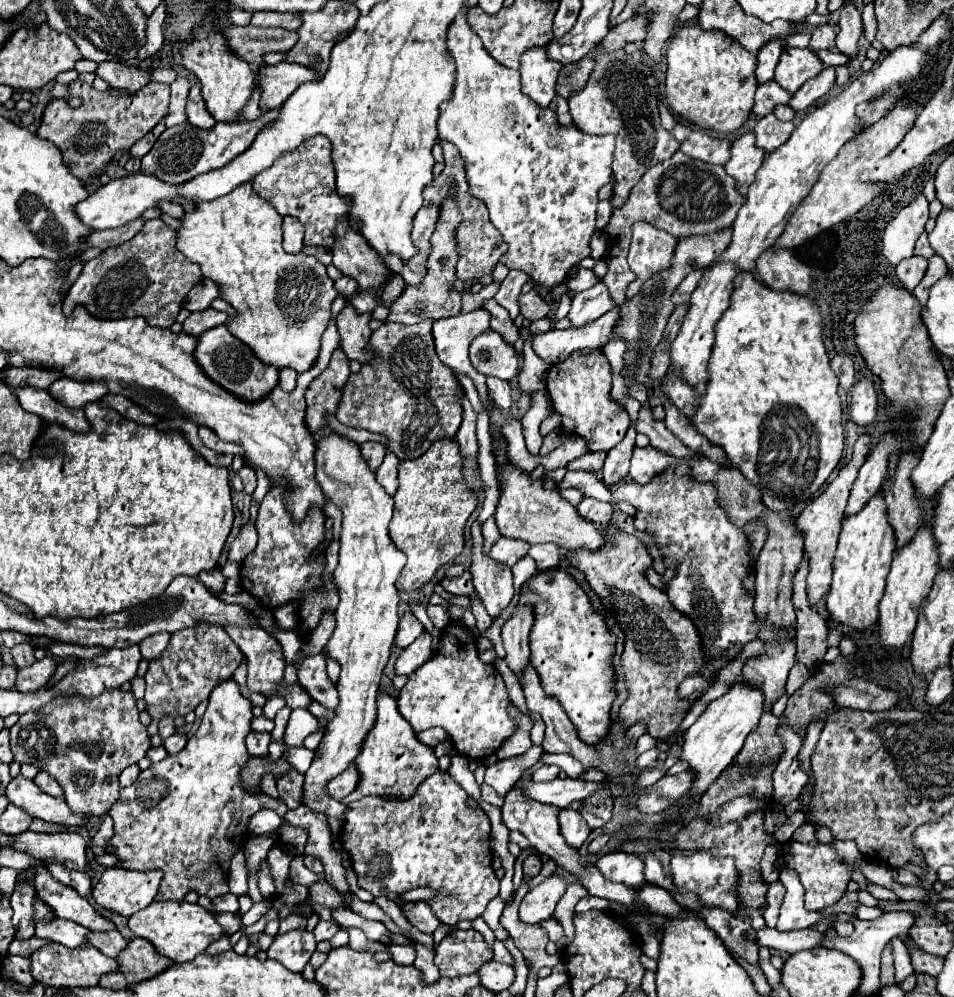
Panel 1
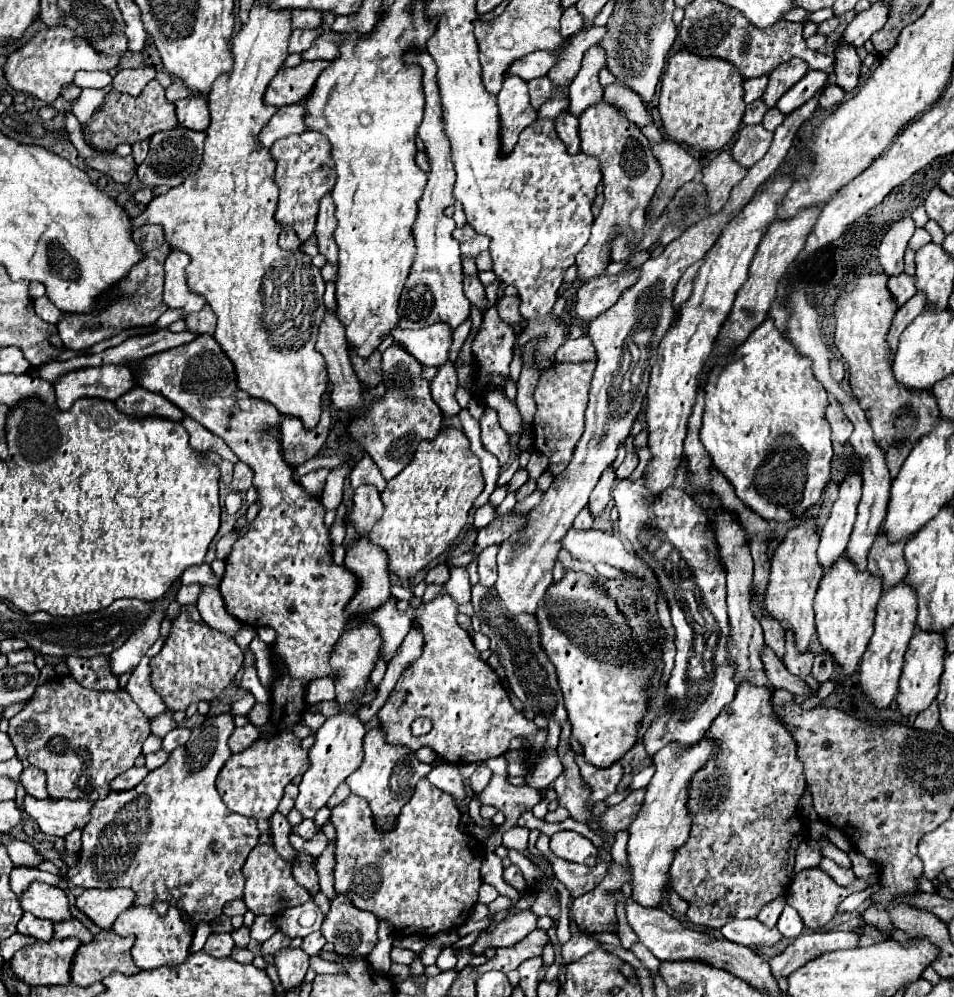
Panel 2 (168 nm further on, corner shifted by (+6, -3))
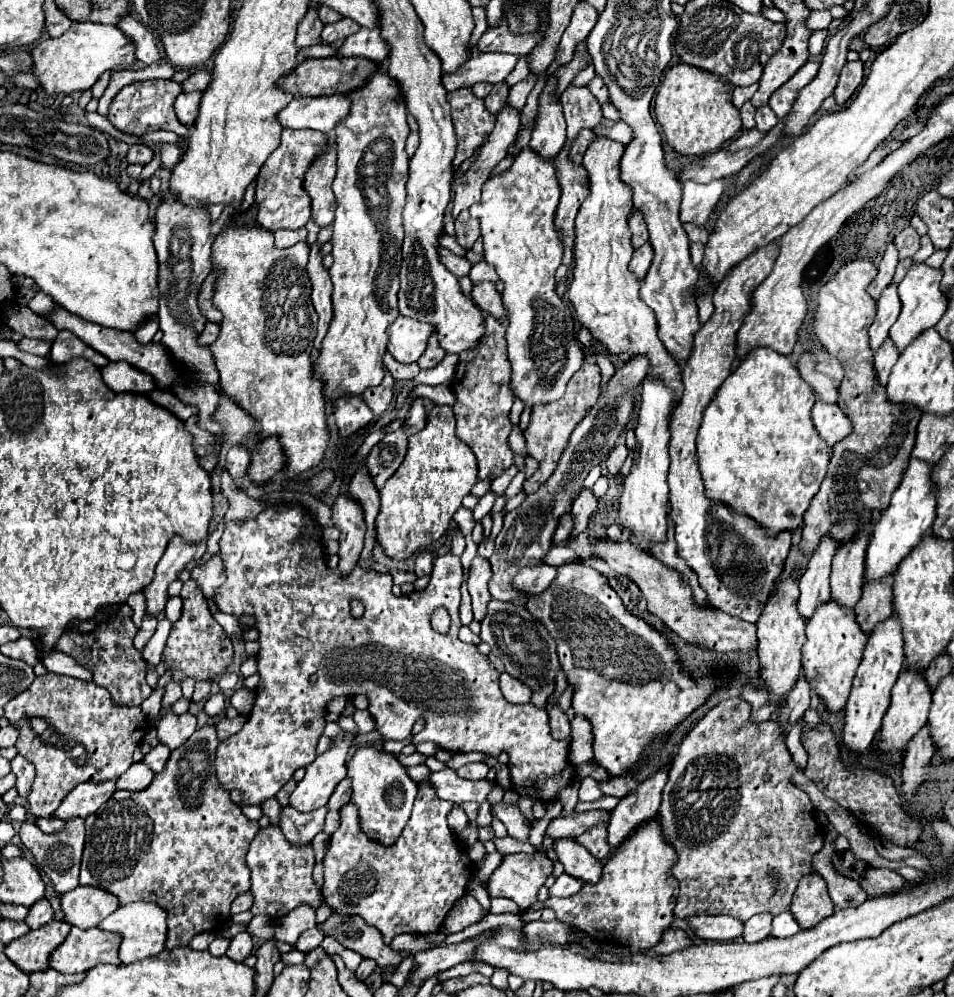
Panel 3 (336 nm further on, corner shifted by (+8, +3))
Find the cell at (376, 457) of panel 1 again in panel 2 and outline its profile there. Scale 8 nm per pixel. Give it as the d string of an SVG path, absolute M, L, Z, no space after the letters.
M365 455L365 457L353 467L353 471L351 471L351 475L349 475L349 481L351 481L351 487L353 487L353 489L357 489L359 485L373 485L377 491L383 491L385 485L387 485L369 455Z

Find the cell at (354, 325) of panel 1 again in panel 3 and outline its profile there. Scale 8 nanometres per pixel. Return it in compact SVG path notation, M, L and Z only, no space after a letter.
M385 369L385 377L381 381L381 385L377 387L371 387L371 389L365 389L363 391L363 399L365 403L373 409L375 415L381 415L383 411L387 411L391 407L391 401L393 401L393 377L391 373Z

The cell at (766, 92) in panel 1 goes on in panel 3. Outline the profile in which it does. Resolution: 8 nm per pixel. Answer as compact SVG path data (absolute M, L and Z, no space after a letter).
M751 101L743 103L743 107L741 107L741 119L743 119L743 129L755 127L755 107L751 105Z

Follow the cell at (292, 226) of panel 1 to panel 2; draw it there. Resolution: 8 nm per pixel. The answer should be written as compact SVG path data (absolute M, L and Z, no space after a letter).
M283 231L279 235L279 247L281 249L297 249L297 247L301 247L301 241L297 235L293 235L293 231Z

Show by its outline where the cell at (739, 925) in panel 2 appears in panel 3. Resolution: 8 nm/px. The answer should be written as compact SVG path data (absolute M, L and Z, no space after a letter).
M729 915L691 917L687 923L701 939L713 939L713 941L733 941L743 933L745 927L739 919Z

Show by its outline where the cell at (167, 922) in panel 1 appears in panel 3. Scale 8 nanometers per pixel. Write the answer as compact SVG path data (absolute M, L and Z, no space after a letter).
M127 903L119 905L119 909L105 917L99 925L103 931L113 931L123 937L121 949L119 949L119 959L123 963L135 963L153 955L159 955L165 949L167 941L167 915L165 909L161 909L155 903Z

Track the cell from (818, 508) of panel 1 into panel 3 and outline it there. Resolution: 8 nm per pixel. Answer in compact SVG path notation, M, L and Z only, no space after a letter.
M797 571L791 573L785 579L775 579L773 583L773 595L769 595L763 613L757 621L757 639L759 639L759 667L761 677L765 685L773 691L773 703L767 705L761 711L753 711L753 721L767 721L775 709L775 703L779 703L783 697L787 697L789 689L793 687L793 681L801 675L801 649L805 645L805 619L801 617L797 609L799 599L799 577Z

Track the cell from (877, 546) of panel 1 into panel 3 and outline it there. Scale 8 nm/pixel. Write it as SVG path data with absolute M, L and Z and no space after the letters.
M835 599L821 603L813 617L807 621L807 643L803 647L803 671L809 677L811 687L817 689L817 695L825 701L831 711L845 707L851 681L859 667L863 649L867 645L867 635L863 633L855 609L839 605Z

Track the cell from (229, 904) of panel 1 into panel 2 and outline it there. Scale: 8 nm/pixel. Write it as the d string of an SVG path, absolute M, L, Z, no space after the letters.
M237 899L237 901L227 903L225 909L223 909L223 913L229 915L229 917L233 917L233 915L245 915L247 913L247 905L243 903L243 899Z

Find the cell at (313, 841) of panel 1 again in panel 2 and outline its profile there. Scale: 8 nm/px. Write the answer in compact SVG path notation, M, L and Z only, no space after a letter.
M337 895L323 921L321 933L335 945L335 953L367 957L377 945L377 917L367 911L355 911L345 895Z

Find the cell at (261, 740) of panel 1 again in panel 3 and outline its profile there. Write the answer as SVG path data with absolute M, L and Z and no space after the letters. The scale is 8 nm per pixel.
M237 715L235 719L227 719L223 717L219 723L217 723L217 735L221 741L225 741L227 737L233 737L235 733L239 733L243 729L243 725L247 723L247 717L245 715Z

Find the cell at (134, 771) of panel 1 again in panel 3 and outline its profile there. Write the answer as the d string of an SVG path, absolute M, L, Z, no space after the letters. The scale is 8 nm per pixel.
M141 761L141 763L133 763L119 779L117 779L117 789L125 789L125 791L141 791L145 789L145 785L149 785L149 781L153 779L153 771Z

